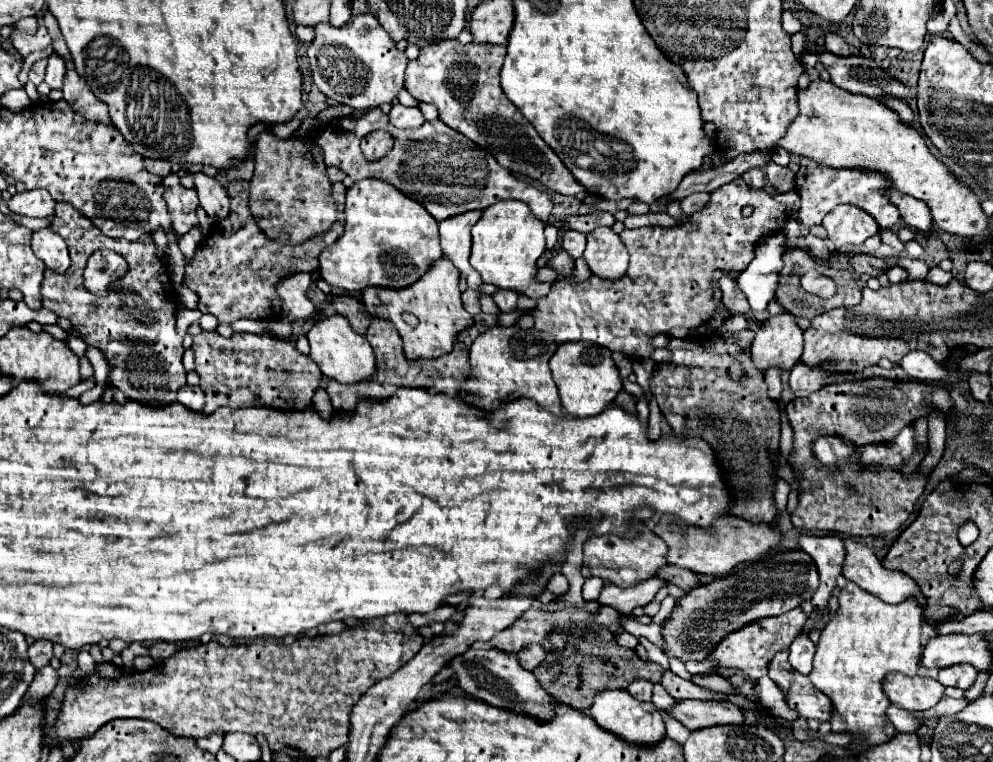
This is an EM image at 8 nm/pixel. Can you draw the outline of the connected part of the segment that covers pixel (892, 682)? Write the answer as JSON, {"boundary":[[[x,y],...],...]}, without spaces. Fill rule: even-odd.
{"boundary":[[[890,673],[884,679],[884,693],[892,705],[908,711],[920,711],[934,707],[942,699],[944,685],[930,677],[906,677],[902,673]]]}

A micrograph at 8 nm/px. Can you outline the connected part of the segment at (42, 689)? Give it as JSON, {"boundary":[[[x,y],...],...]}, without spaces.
{"boundary":[[[46,665],[46,667],[38,669],[38,673],[36,673],[36,677],[34,677],[34,681],[32,681],[32,685],[30,685],[24,701],[28,701],[28,699],[32,701],[32,697],[34,699],[38,699],[38,697],[44,699],[58,685],[58,679],[60,679],[58,677],[58,671],[52,665]]]}

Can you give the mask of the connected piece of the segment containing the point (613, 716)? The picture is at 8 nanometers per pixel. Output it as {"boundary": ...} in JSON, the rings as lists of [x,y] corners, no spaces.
{"boundary":[[[608,689],[608,691],[600,691],[594,697],[594,703],[590,707],[590,717],[606,731],[612,731],[614,735],[628,739],[630,743],[636,745],[650,745],[650,743],[658,743],[664,735],[664,721],[658,713],[658,709],[652,703],[644,703],[638,699],[632,699],[628,695],[628,691],[624,689]]]}

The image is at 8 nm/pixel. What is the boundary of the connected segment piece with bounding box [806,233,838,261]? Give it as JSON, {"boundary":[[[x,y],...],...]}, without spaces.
{"boundary":[[[812,233],[806,235],[806,245],[808,245],[810,253],[812,253],[816,259],[824,259],[824,261],[830,259],[830,255],[832,255],[834,251],[838,251],[836,247],[830,247],[826,239],[820,239],[820,237],[812,235]]]}

